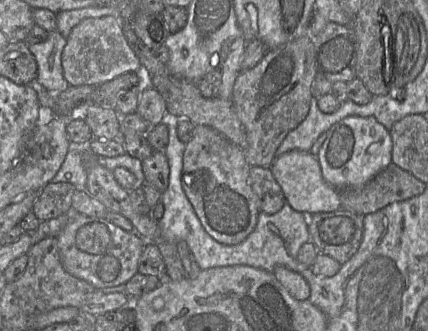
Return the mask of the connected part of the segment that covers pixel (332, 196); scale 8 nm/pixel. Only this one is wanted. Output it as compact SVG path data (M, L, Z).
M292 150L277 156L270 167L272 174L281 186L286 202L304 215L331 212L341 207L338 190L323 178L319 161L310 152Z

